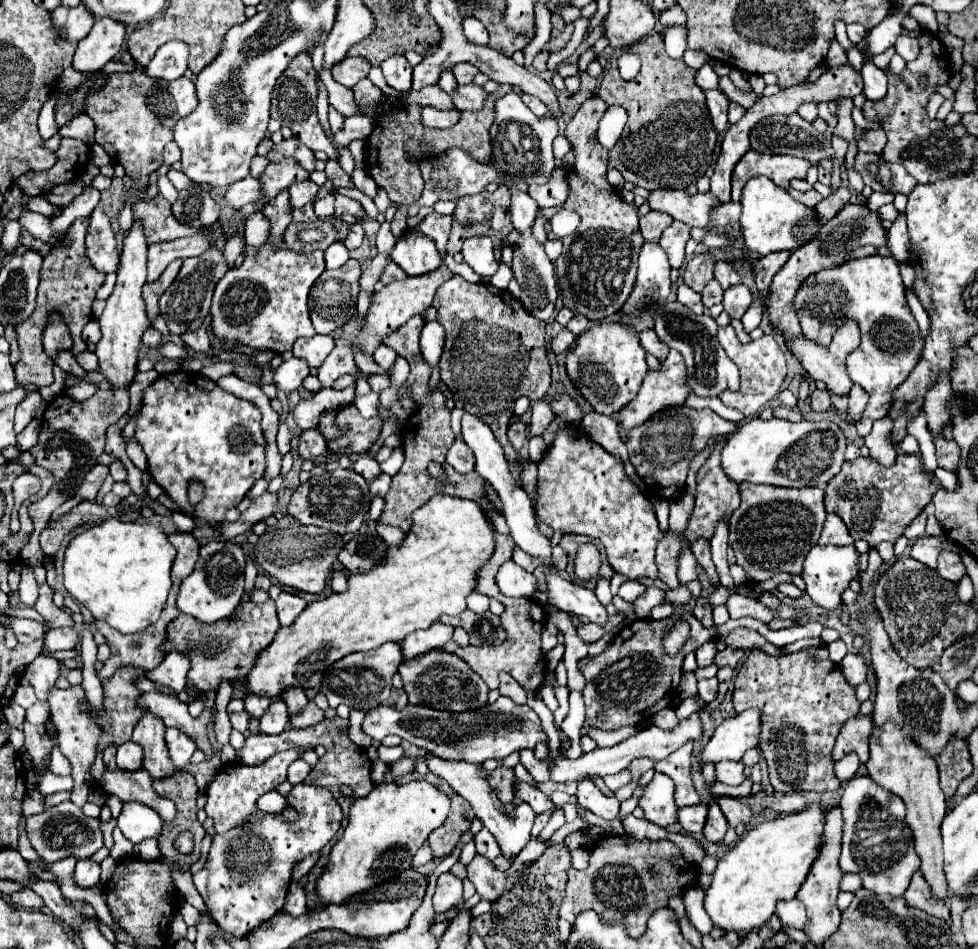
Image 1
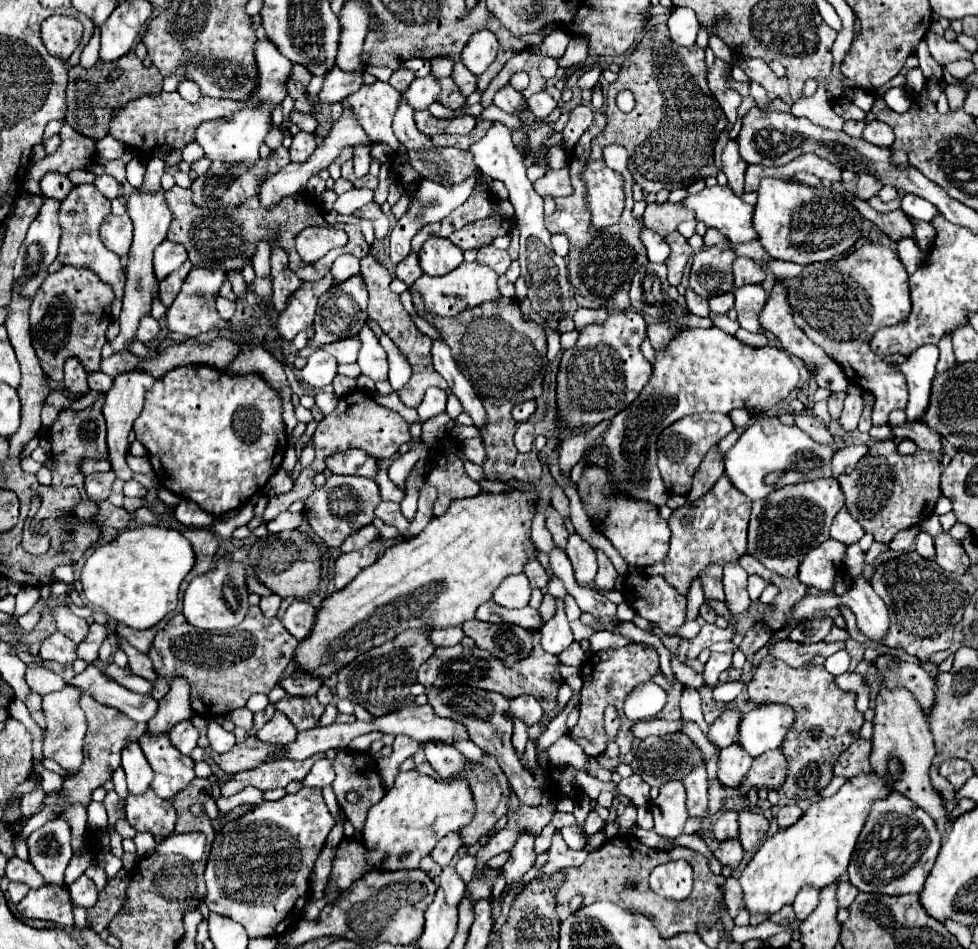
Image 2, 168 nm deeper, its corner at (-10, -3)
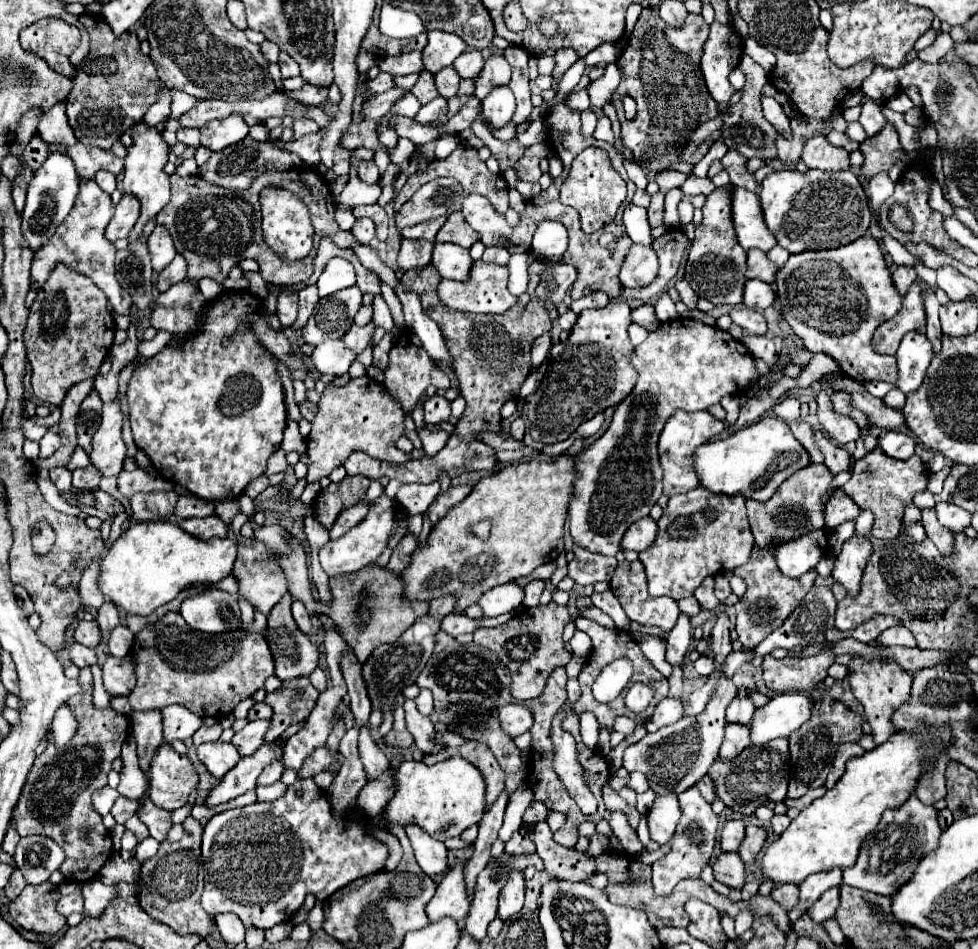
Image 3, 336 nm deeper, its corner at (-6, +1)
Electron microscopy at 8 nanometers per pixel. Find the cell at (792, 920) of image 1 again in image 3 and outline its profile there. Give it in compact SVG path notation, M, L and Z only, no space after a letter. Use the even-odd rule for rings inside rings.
M838 869L808 875L800 883L800 901L798 901L798 905L792 911L788 911L790 921L796 921L802 915L802 911L810 909L826 889L830 889L834 885L840 885L840 883L842 883L842 871L838 871Z

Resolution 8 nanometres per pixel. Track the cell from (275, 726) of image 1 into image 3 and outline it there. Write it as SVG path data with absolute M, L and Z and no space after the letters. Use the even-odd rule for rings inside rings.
M262 719L262 721L252 721L248 723L242 731L238 731L232 737L232 743L238 747L238 751L248 757L252 755L262 743L264 743L264 735L270 729L270 719Z

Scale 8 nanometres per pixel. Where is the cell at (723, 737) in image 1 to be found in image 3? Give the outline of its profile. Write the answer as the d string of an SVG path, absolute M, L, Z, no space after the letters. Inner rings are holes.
M776 693L764 707L754 711L750 741L752 745L764 745L772 739L788 737L806 719L810 719L810 697L806 693Z

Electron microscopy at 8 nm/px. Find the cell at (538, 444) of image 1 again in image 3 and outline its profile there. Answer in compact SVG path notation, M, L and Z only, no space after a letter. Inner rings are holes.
M572 545L574 559L568 563L568 575L580 585L594 585L598 581L610 581L616 567L616 557L604 557L588 551L586 547Z

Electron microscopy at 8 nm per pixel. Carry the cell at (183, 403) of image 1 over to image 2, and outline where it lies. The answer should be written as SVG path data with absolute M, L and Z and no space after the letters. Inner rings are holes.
M208 365L176 367L156 379L146 391L144 409L134 421L134 433L148 451L158 483L182 499L198 503L210 515L224 515L232 509L240 509L260 493L268 479L280 469L288 447L282 423L282 399L278 399L278 393L266 387L258 375L238 379L238 375Z

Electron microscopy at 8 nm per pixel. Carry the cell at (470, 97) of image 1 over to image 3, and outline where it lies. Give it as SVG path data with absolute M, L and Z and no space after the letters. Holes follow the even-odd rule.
M422 71L418 83L412 87L412 93L414 93L416 99L420 99L420 103L430 103L432 99L436 99L438 89L436 89L436 83L434 83L434 75L428 73L428 71Z

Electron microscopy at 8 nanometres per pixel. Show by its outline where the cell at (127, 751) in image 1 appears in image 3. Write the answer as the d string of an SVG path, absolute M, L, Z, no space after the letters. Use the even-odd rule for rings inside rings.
M128 737L126 743L122 745L120 759L124 763L124 767L120 771L120 785L118 785L120 795L124 795L128 799L142 799L142 795L148 789L148 779L140 767L140 761L136 755L136 743L132 737Z

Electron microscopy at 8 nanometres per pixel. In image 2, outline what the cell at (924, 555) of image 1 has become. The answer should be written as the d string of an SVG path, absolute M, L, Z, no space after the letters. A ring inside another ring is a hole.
M920 531L918 537L916 537L916 551L926 557L926 559L934 559L934 541L932 537L926 533L926 531Z

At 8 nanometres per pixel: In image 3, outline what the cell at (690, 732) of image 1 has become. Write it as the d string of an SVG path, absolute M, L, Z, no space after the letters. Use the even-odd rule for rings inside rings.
M742 687L738 691L738 695L734 697L734 701L726 709L726 723L742 723L742 725L746 725L746 723L750 723L754 709L756 707L752 705L752 701L746 695L746 689Z

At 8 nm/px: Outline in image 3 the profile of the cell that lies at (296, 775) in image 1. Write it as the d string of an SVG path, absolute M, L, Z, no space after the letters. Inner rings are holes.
M276 781L274 785L268 785L268 787L256 787L256 795L258 795L258 801L274 801L282 797L286 789L288 787L282 781Z

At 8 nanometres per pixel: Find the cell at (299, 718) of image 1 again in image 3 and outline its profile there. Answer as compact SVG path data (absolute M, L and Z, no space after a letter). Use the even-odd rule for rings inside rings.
M298 677L282 683L274 693L266 695L266 703L274 709L272 727L266 733L266 741L278 739L290 725L304 721L318 701L320 691L312 687L308 677Z

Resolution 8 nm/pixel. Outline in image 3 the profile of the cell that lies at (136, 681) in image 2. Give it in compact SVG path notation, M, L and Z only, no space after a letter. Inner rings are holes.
M106 657L104 665L104 687L110 695L130 695L130 691L136 685L136 675L128 659L116 659L116 657Z

